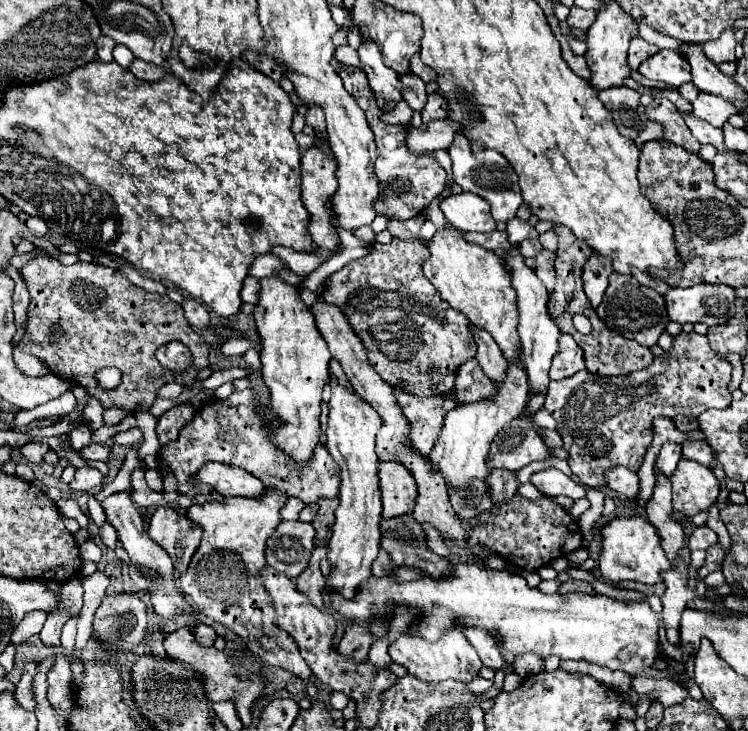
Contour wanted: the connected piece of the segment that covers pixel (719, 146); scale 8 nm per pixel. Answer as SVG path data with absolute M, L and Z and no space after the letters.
M683 115L683 119L699 143L711 143L711 145L715 145L715 149L719 153L729 153L729 149L723 143L723 131L721 129L713 127L711 123L697 119L695 115Z

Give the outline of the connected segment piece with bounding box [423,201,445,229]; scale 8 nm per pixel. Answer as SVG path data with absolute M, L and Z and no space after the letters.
M433 201L423 213L425 213L425 219L429 219L431 223L435 223L439 229L445 227L445 217L443 217L443 211L439 209L439 201Z

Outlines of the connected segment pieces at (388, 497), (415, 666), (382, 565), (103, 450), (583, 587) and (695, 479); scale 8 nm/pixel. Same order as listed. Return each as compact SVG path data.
M381 463L379 465L381 481L381 499L383 499L383 517L401 517L403 513L413 513L417 499L415 479L399 463Z
M459 629L445 631L441 639L435 643L429 643L421 637L401 635L395 643L389 645L389 655L395 663L403 665L411 675L417 675L419 679L425 679L429 683L437 683L443 679L457 679L469 683L473 677L479 675L479 669L483 667L477 651L473 651L473 647L467 643L465 635L461 635Z
M381 547L377 559L373 561L373 577L385 577L395 569L395 563L391 559L391 555Z
M91 443L91 445L83 447L83 449L79 451L79 455L81 455L83 459L87 459L87 461L107 461L107 457L109 457L109 449L107 449L105 445Z
M569 579L567 583L563 583L561 587L559 587L559 591L557 593L561 593L561 595L567 595L567 593L593 593L593 587L587 583L587 581L577 581L577 579Z
M687 461L685 469L677 469L671 475L673 481L673 507L683 515L697 515L703 509L709 509L711 503L717 501L719 481L713 471L701 463Z

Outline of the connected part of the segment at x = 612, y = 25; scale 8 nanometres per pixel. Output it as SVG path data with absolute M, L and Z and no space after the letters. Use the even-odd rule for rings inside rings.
M609 1L603 11L597 11L595 23L587 29L587 53L584 55L587 59L587 67L591 69L589 85L595 91L605 91L609 87L621 87L623 81L631 75L631 69L627 63L627 49L629 49L629 41L633 39L633 35L637 35L637 27L633 19L627 13L623 13L623 9L615 1Z

